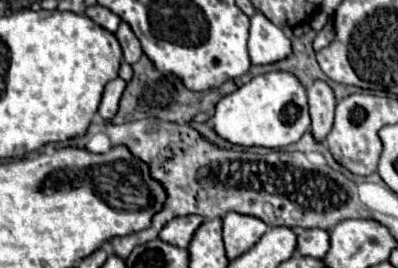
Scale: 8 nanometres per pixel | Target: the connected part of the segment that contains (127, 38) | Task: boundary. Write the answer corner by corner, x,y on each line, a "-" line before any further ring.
122,22
122,24
120,24
116,38
118,38
120,46
122,46
124,60
126,60
128,64
138,62
138,58
142,56
142,48
140,48
138,38
136,38
136,36
134,36
134,32
130,30
130,26
126,26
126,22

